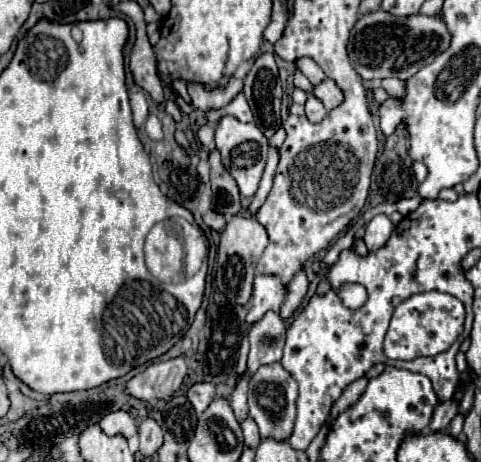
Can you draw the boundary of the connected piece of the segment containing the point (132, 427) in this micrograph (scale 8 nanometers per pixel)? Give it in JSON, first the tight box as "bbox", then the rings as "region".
{"bbox":[99,411,137,439],"region":[[[111,411],[101,421],[99,427],[107,435],[125,435],[127,439],[137,433],[137,423],[127,411]]]}

